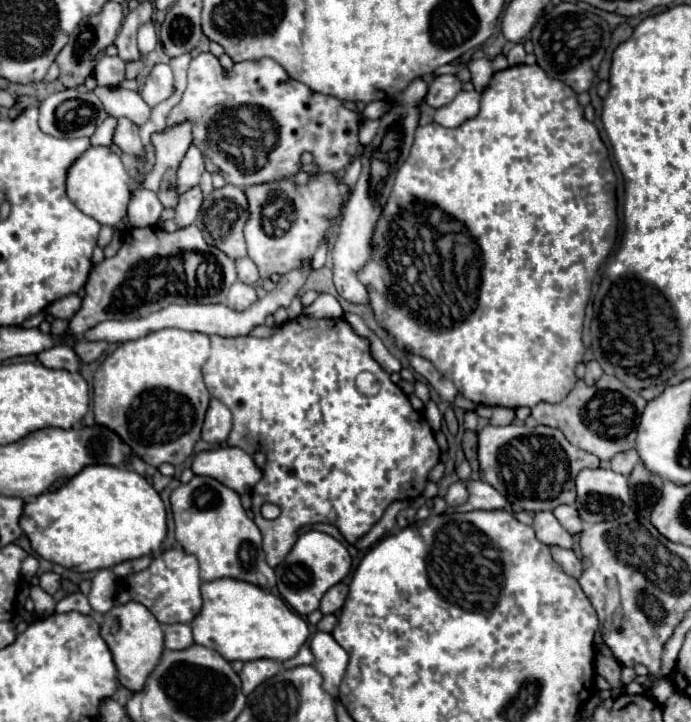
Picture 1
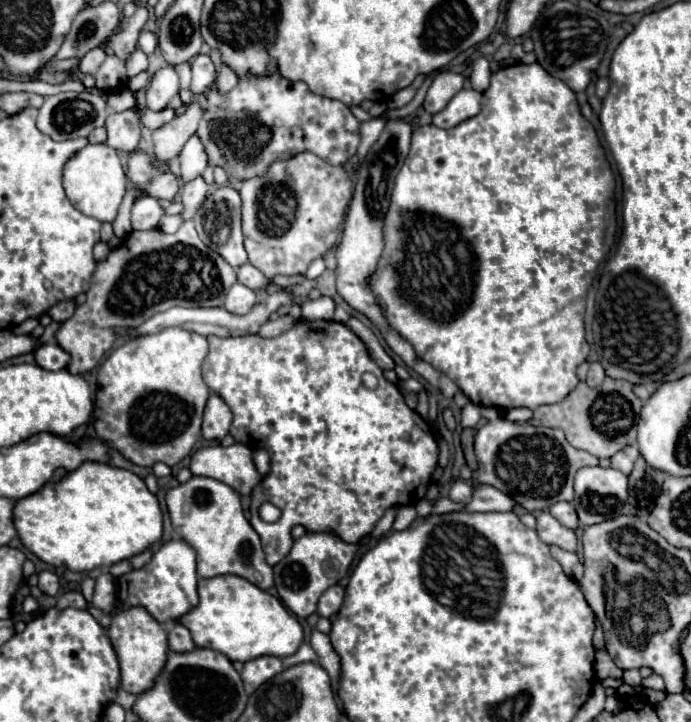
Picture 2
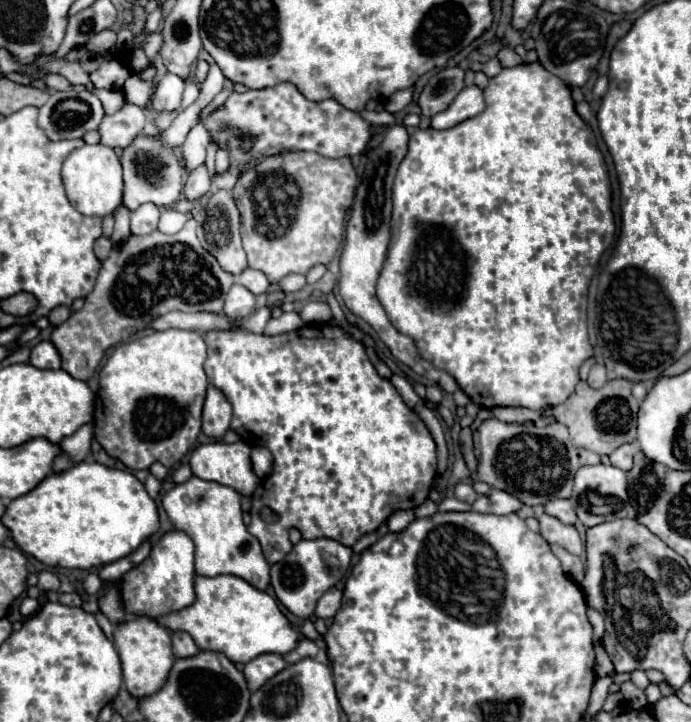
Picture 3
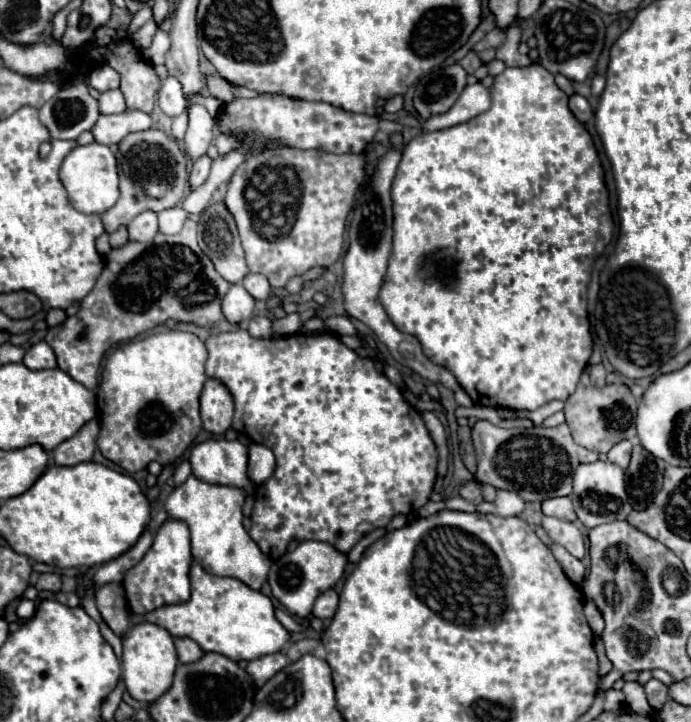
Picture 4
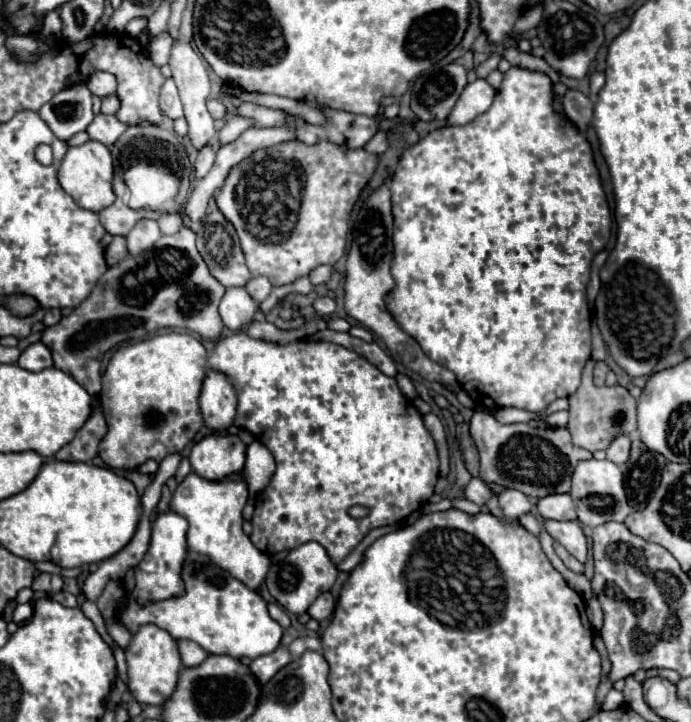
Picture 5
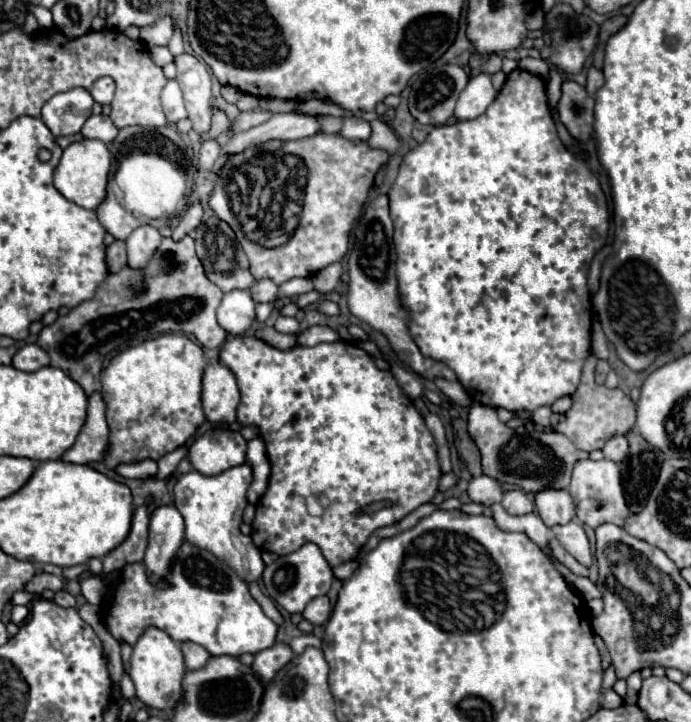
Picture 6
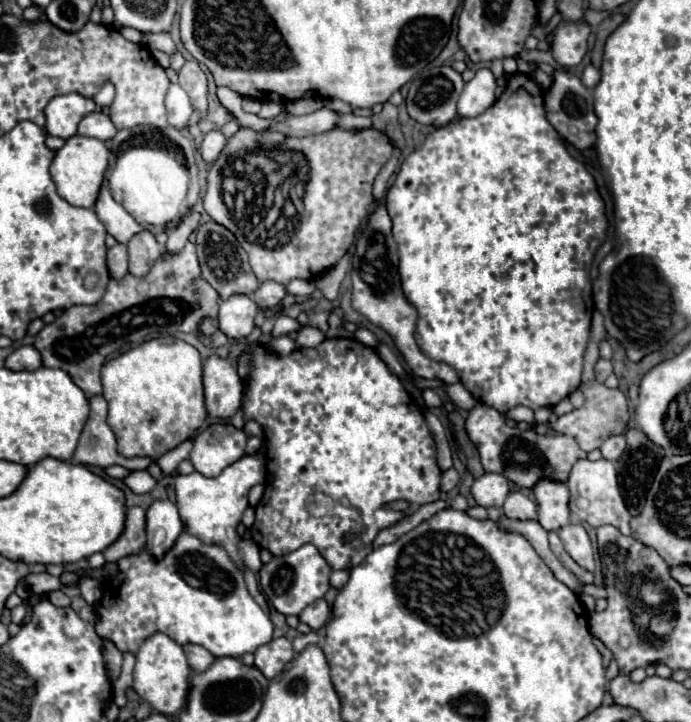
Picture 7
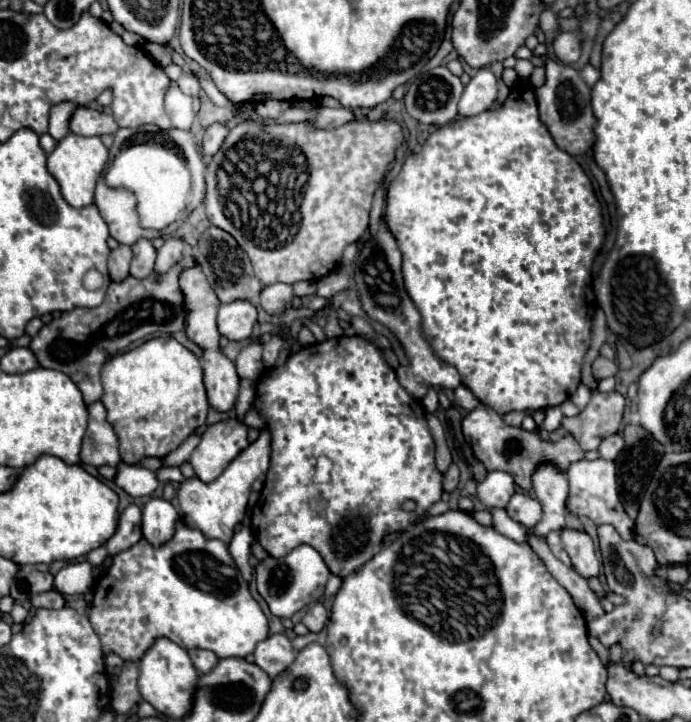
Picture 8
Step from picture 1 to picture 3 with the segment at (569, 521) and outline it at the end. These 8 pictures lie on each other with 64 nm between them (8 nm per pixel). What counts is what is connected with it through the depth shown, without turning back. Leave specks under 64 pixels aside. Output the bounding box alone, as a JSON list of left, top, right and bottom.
[544,500,576,526]

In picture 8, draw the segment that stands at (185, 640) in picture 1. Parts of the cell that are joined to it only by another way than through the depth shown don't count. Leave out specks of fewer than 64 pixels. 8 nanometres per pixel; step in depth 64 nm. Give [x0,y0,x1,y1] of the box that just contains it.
[188,648,218,674]

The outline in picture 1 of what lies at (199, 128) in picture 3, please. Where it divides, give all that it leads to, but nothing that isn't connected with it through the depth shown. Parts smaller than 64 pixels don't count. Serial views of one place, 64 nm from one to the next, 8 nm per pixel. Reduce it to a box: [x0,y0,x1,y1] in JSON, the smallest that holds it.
[176,146,204,194]

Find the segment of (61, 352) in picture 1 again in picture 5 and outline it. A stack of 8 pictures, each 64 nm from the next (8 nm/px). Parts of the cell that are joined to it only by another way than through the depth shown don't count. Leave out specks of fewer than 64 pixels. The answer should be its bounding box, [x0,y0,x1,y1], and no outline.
[18,342,52,372]

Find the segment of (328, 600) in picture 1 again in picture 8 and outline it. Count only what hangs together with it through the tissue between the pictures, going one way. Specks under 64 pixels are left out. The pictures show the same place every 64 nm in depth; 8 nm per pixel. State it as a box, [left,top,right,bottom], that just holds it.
[302,602,328,632]

